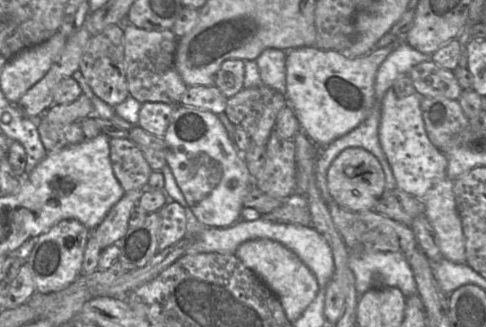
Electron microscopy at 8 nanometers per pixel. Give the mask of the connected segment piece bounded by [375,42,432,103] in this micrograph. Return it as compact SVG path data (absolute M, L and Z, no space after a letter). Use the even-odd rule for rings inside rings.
M407 42L397 46L380 65L375 80L376 100L381 99L394 85L401 74L409 74L413 66L432 59L432 55L421 53L411 47Z

